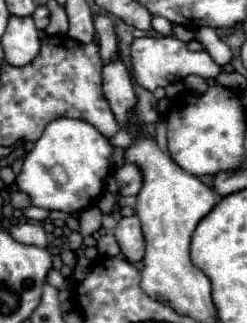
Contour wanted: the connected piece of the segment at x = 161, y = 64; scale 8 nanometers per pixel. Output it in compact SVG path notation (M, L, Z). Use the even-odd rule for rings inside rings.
M140 37L134 39L130 47L132 55L132 69L134 69L134 79L138 85L142 85L148 91L154 91L156 87L166 87L174 81L180 81L188 75L200 75L204 79L214 79L220 73L220 65L212 61L212 57L206 51L194 53L186 47L184 41L176 37Z

